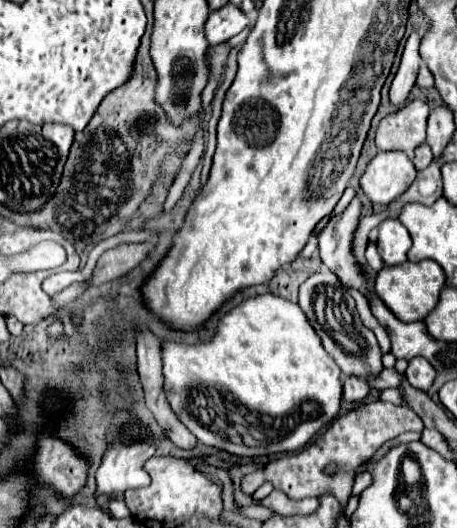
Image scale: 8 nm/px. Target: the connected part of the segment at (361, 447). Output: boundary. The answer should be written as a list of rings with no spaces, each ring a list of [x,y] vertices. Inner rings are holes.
[[[384,401],[366,403],[342,417],[338,417],[324,435],[320,435],[314,443],[310,443],[306,449],[280,457],[272,463],[268,463],[264,469],[254,471],[242,479],[242,491],[252,493],[258,489],[264,481],[272,481],[276,489],[284,491],[288,497],[318,497],[324,491],[330,491],[342,505],[346,507],[346,501],[352,493],[356,471],[362,463],[366,463],[380,445],[394,439],[396,435],[404,431],[422,431],[422,419],[410,409],[410,407],[398,407]],[[334,463],[338,471],[334,475],[326,473],[326,467]]]

